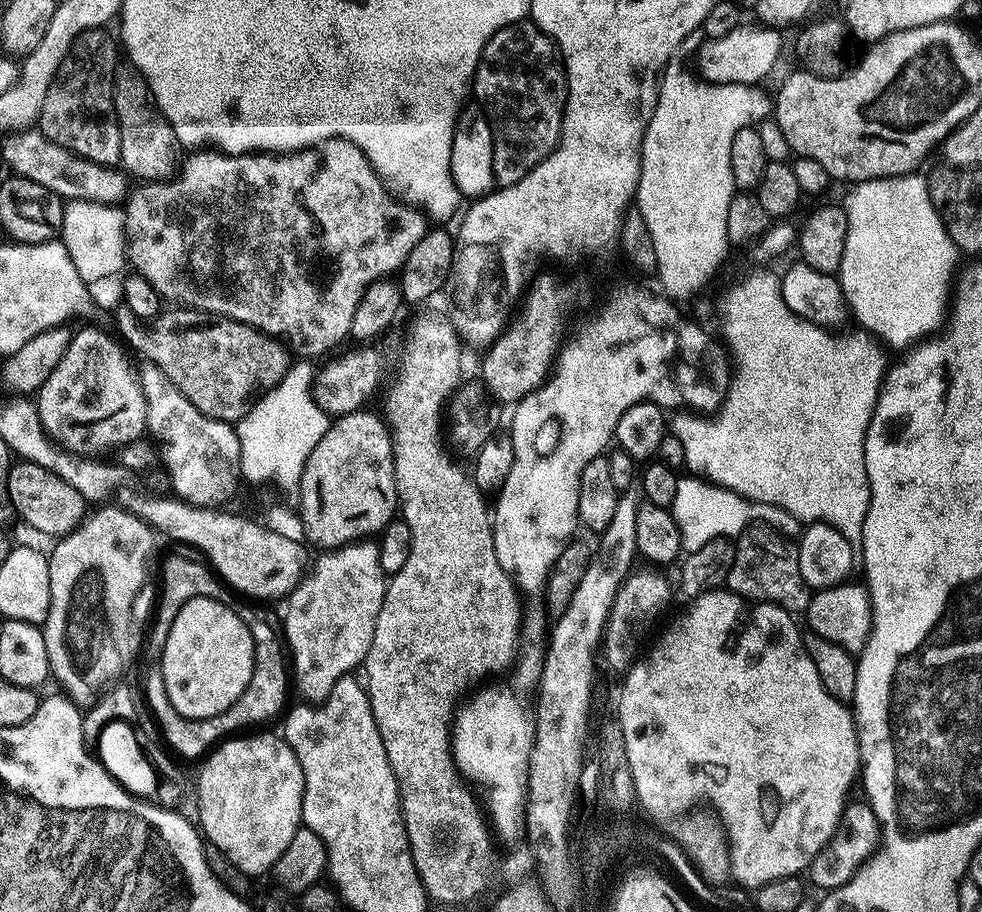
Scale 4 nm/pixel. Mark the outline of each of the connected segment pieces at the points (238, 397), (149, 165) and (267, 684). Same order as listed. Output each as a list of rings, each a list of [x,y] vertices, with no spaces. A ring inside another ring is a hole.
[[[188,306],[179,307],[172,308],[169,312],[168,309],[161,310],[158,315],[151,317],[150,322],[143,322],[141,317],[135,316],[126,307],[117,307],[114,312],[115,331],[122,340],[124,338],[136,351],[141,352],[145,361],[158,366],[202,414],[229,422],[243,419],[255,401],[282,382],[290,365],[289,349],[277,337],[268,336],[257,328],[230,319],[229,316],[217,316]]]
[[[122,60],[115,68],[114,82],[115,116],[119,122],[122,137],[120,161],[129,175],[136,175],[141,181],[161,183],[170,180],[182,162],[180,150],[182,143],[169,120],[160,112],[153,92],[149,89],[144,76],[129,60]]]
[[[244,602],[238,608],[242,622],[246,622],[254,640],[254,670],[251,671],[250,682],[247,683],[246,690],[222,714],[211,716],[200,723],[204,728],[228,728],[229,735],[249,729],[246,728],[248,726],[264,724],[276,715],[279,717],[289,703],[290,668],[286,663],[286,648],[282,643],[281,633],[277,629],[275,632],[251,606],[253,607],[251,603]]]

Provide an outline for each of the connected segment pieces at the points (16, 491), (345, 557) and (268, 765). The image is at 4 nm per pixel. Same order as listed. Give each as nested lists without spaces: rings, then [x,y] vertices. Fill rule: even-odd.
[[[16,462],[8,472],[8,492],[15,511],[24,515],[24,520],[36,532],[44,536],[59,538],[80,527],[85,519],[86,501],[74,486],[64,482],[58,475],[42,466],[27,462]]]
[[[379,543],[345,544],[321,556],[324,557],[317,564],[315,561],[307,578],[301,580],[283,605],[282,636],[290,649],[294,688],[308,702],[324,701],[340,679],[363,665],[370,642],[374,642],[374,626],[378,610],[382,610],[386,587]]]
[[[240,734],[235,738],[225,739],[215,745],[203,757],[204,765],[200,768],[200,777],[196,780],[196,808],[200,811],[200,820],[198,819],[198,828],[202,833],[203,839],[207,843],[218,846],[218,850],[222,850],[222,854],[226,854],[226,858],[230,858],[230,862],[234,862],[234,866],[238,866],[238,870],[242,870],[250,878],[256,878],[265,872],[271,873],[272,867],[278,862],[278,858],[282,858],[282,850],[286,850],[286,846],[290,846],[290,838],[294,838],[294,834],[302,827],[304,815],[302,814],[302,802],[304,801],[304,775],[302,774],[302,766],[298,762],[298,758],[294,754],[294,750],[290,750],[290,746],[284,741],[283,735],[276,736],[246,736],[250,734]]]

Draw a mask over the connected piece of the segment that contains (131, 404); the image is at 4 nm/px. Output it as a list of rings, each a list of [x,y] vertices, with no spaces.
[[[84,326],[84,329],[73,335],[72,341],[64,357],[54,366],[50,378],[40,387],[34,403],[40,415],[41,426],[49,440],[61,445],[68,452],[77,452],[82,456],[93,458],[103,457],[104,452],[119,450],[130,442],[141,439],[147,429],[146,398],[140,389],[137,373],[124,357],[115,335],[110,335],[105,329],[97,326]]]

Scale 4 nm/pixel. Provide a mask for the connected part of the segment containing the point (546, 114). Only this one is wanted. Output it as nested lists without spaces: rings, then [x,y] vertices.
[[[486,42],[486,46],[480,55],[480,61],[476,67],[476,74],[474,77],[474,88],[480,92],[492,92],[488,96],[488,104],[486,103],[486,113],[489,126],[492,128],[493,134],[493,168],[494,180],[499,187],[516,186],[517,182],[523,178],[530,170],[534,170],[534,166],[538,166],[555,150],[556,144],[560,140],[560,127],[562,126],[562,118],[564,117],[564,107],[568,101],[568,77],[564,75],[564,66],[561,62],[554,62],[554,53],[558,51],[557,48],[550,48],[548,43],[548,54],[546,56],[536,56],[536,54],[518,54],[514,52],[496,52],[494,48],[500,46],[490,46],[490,42]]]

